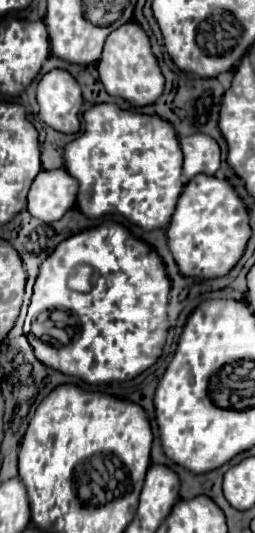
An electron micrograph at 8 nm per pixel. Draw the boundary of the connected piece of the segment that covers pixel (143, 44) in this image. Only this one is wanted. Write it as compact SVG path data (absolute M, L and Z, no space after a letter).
M129 21L125 25L117 27L109 35L109 39L105 41L105 47L103 47L103 55L97 61L97 69L99 69L99 79L105 87L105 91L113 97L127 99L135 107L155 103L165 85L159 63L151 51L151 41L149 41L147 33L135 21Z

